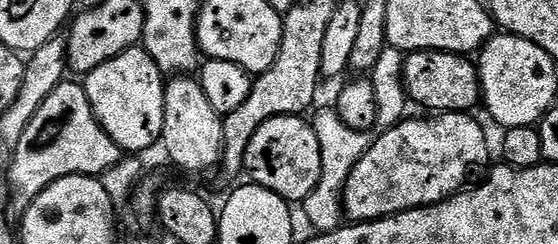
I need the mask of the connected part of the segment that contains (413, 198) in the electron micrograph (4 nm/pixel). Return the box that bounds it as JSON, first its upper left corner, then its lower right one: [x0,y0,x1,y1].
[343,111,488,223]

